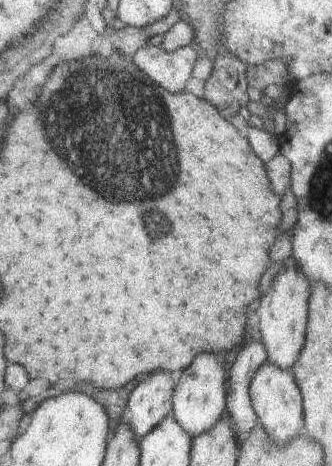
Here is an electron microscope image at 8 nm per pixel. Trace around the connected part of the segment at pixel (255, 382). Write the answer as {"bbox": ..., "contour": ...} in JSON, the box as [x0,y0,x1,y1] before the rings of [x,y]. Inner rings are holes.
{"bbox":[249,362,304,446],"contour":[[[264,362],[252,378],[249,394],[252,408],[257,416],[257,424],[262,426],[262,430],[272,440],[272,444],[286,446],[286,442],[296,438],[300,434],[300,430],[304,432],[302,394],[300,394],[300,388],[298,388],[296,378],[290,369],[282,370],[282,366],[274,366],[270,362]]]}

